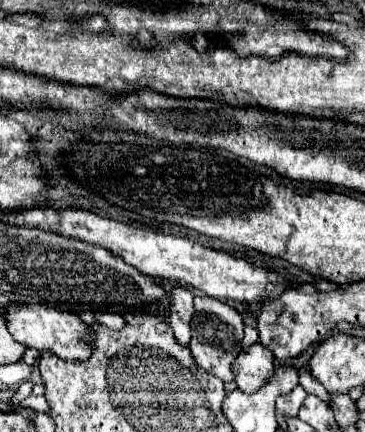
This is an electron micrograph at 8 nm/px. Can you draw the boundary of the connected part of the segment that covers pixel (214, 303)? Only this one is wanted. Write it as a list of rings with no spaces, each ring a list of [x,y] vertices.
[[[197,295],[193,299],[193,321],[191,321],[191,341],[189,349],[193,353],[193,359],[201,369],[205,369],[209,375],[221,379],[221,381],[233,381],[231,363],[237,359],[237,353],[241,353],[241,341],[243,341],[243,319],[241,315],[229,307],[227,303],[221,303],[207,295]]]

